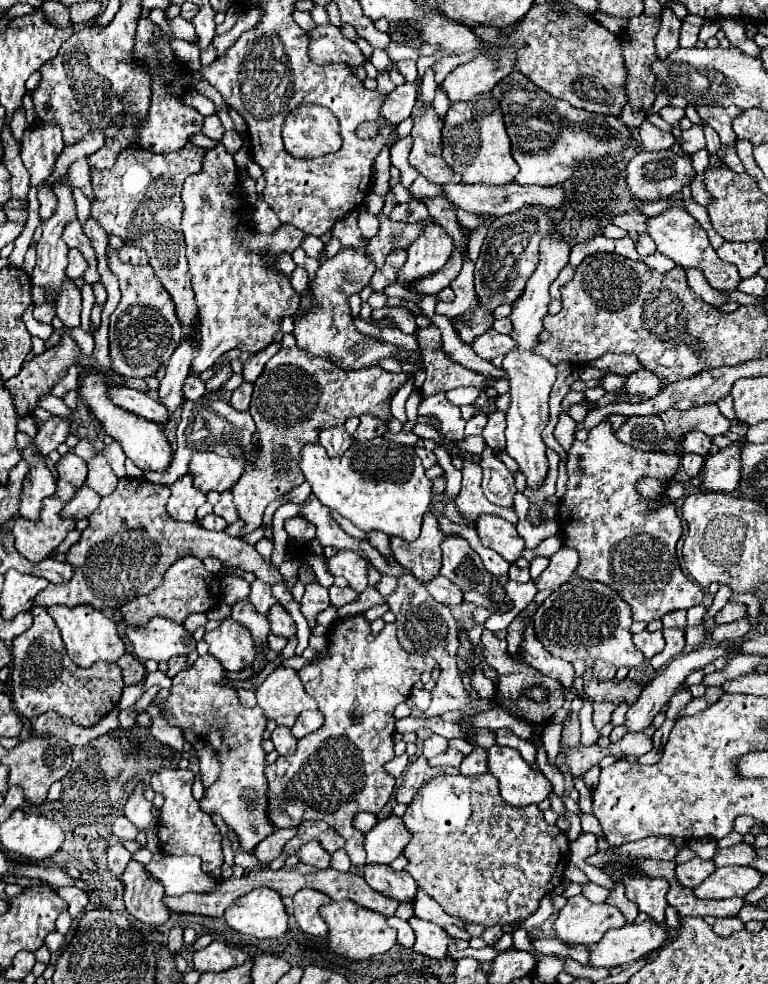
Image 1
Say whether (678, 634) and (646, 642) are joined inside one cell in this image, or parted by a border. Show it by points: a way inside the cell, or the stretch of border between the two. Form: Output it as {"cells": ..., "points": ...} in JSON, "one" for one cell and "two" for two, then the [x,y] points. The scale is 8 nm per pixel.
{"cells":"two","points":[[650,660],[652,659],[652,657],[654,657],[654,655],[660,654],[664,650],[665,639],[663,630]]}

